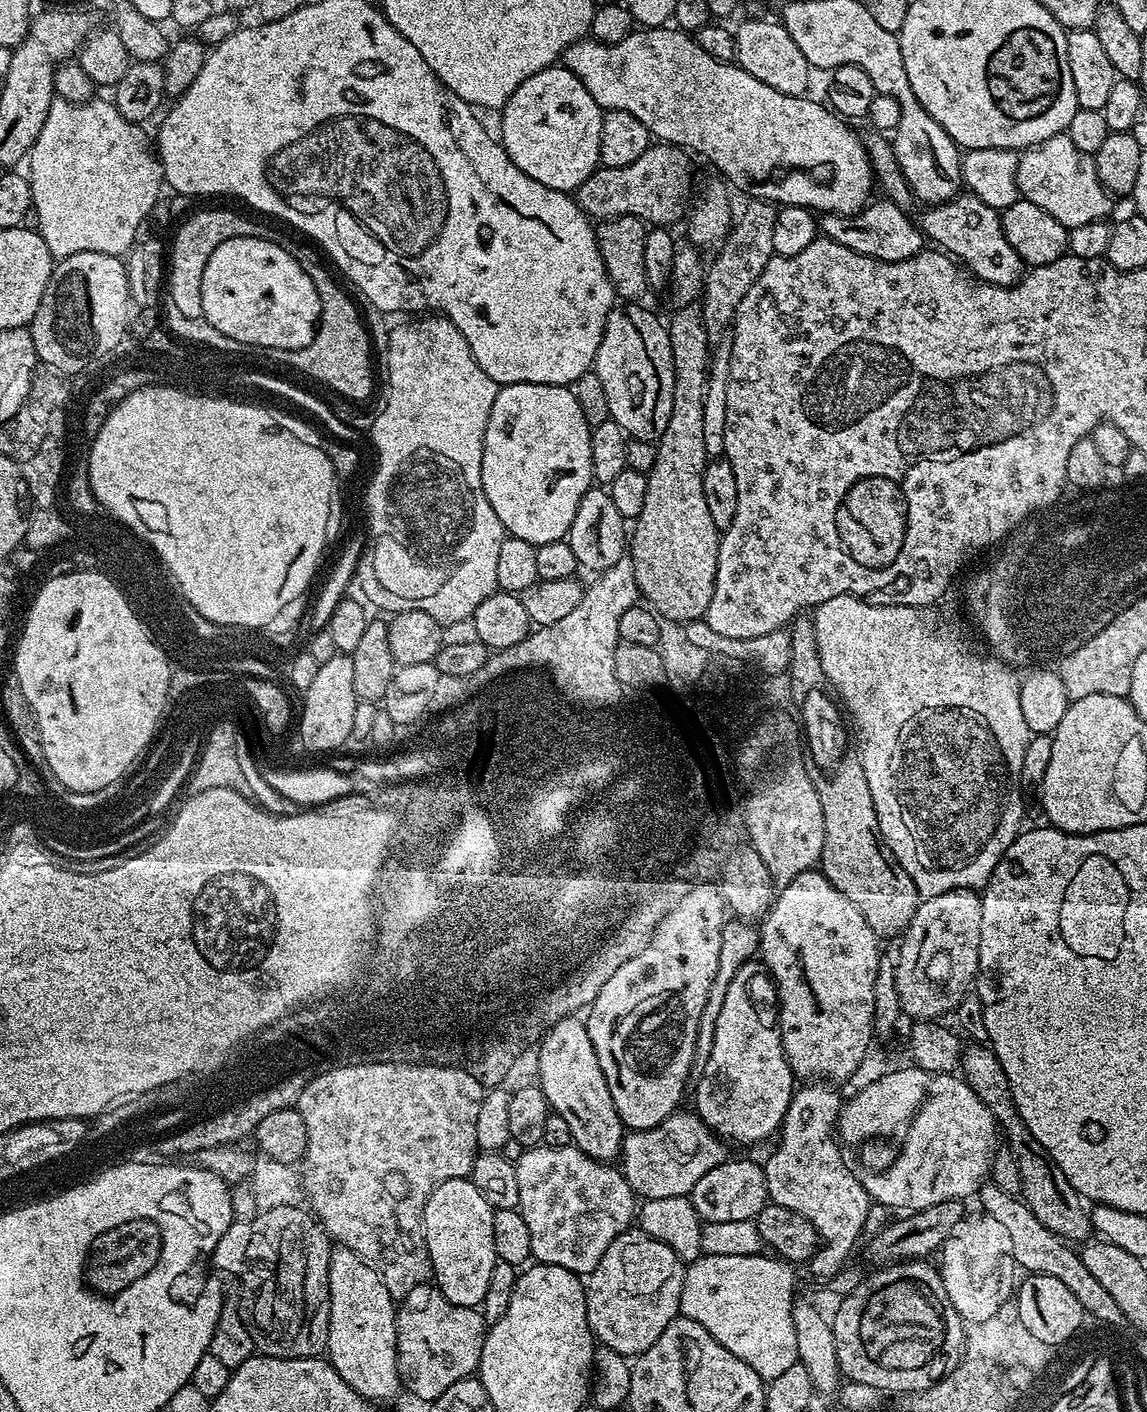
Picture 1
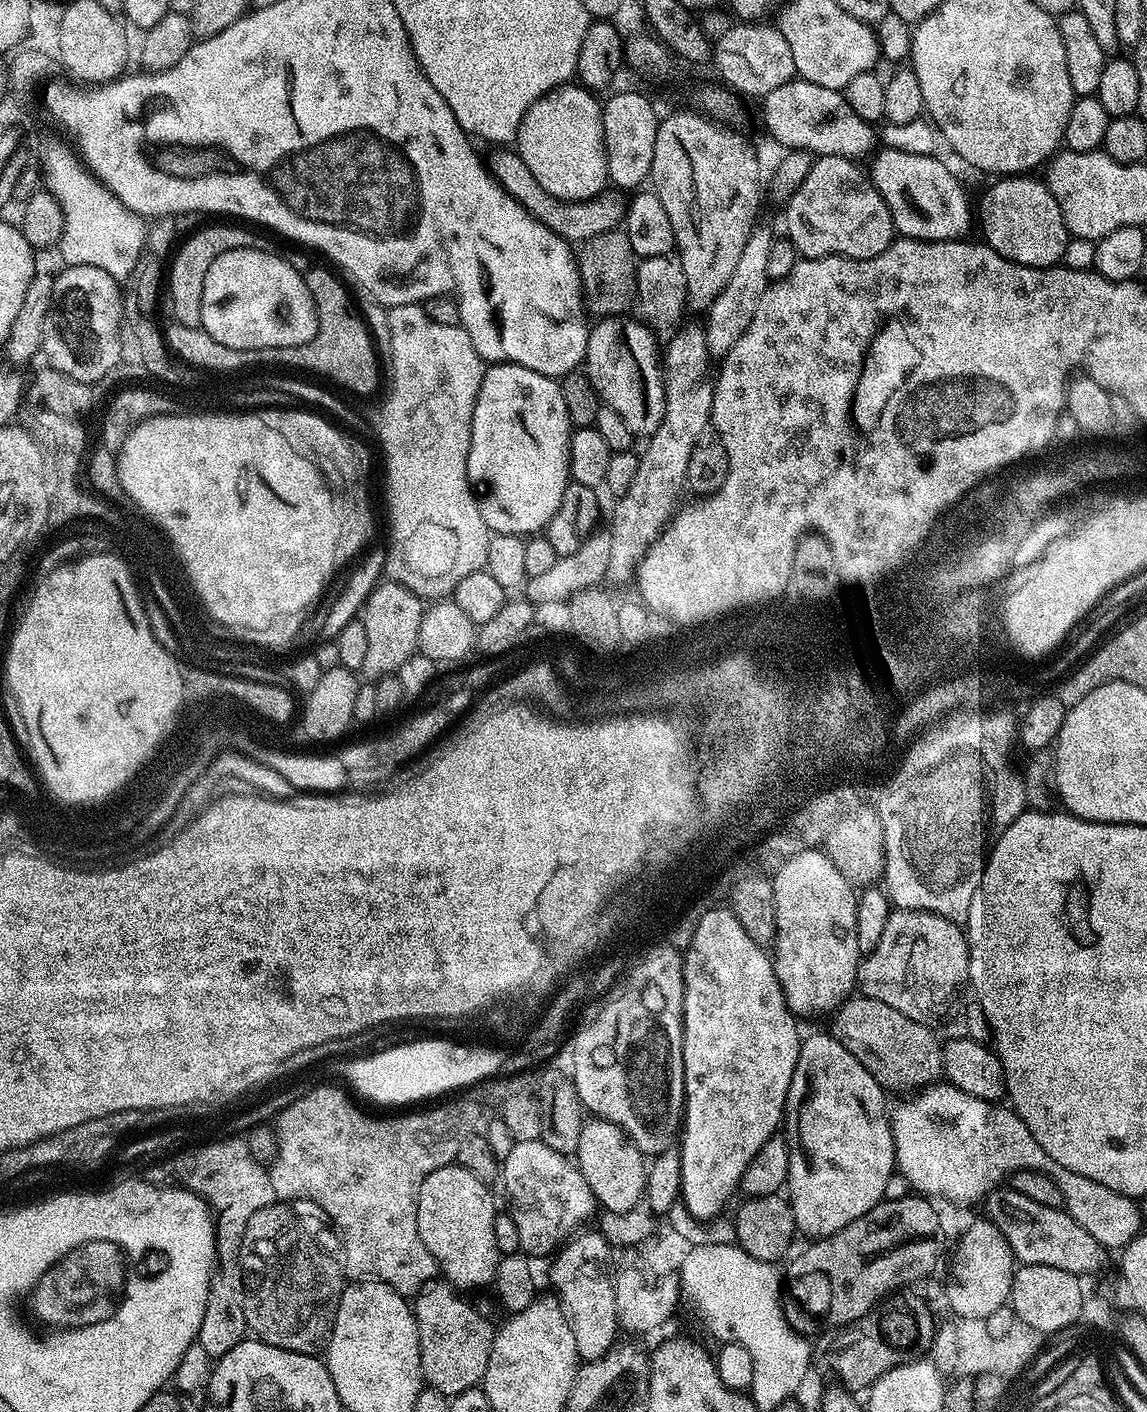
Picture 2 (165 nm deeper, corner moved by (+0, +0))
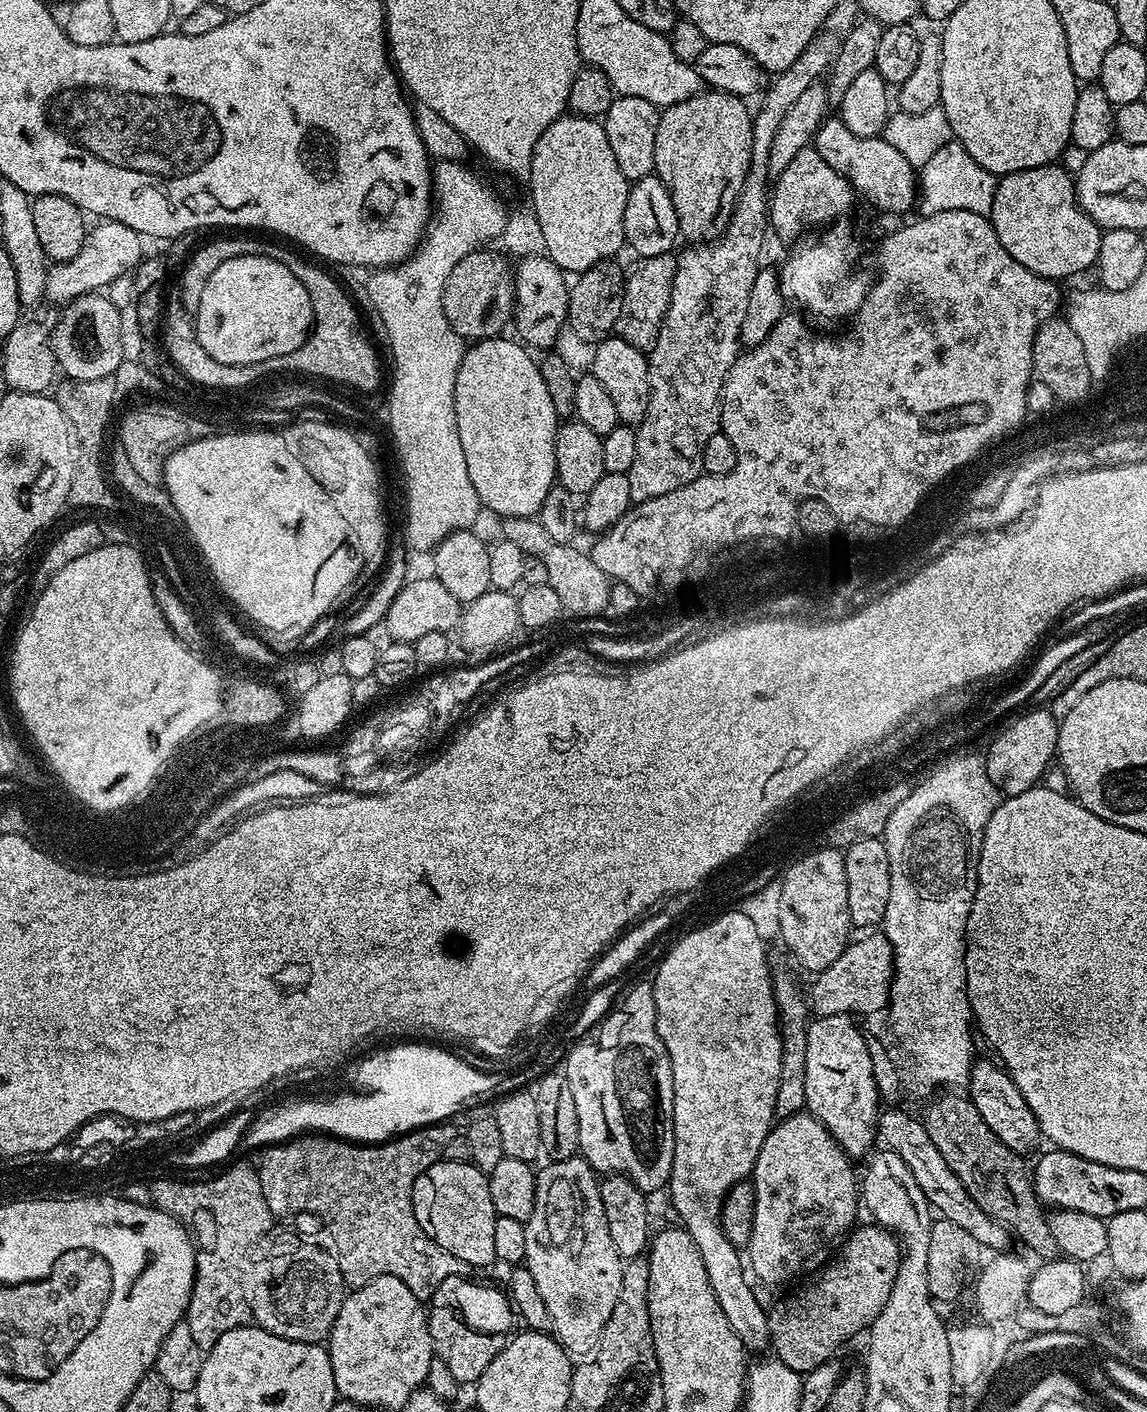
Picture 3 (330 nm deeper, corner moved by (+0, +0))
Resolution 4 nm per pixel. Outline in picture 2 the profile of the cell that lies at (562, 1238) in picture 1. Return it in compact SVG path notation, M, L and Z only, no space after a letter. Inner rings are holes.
M516 1141L516 1144L506 1154L499 1169L499 1179L504 1179L504 1196L508 1199L506 1211L510 1218L514 1218L514 1226L518 1226L518 1242L520 1251L529 1258L536 1256L551 1257L592 1216L592 1211L597 1211L598 1205L586 1178L582 1178L579 1168L569 1157L550 1150L542 1141L530 1142Z

